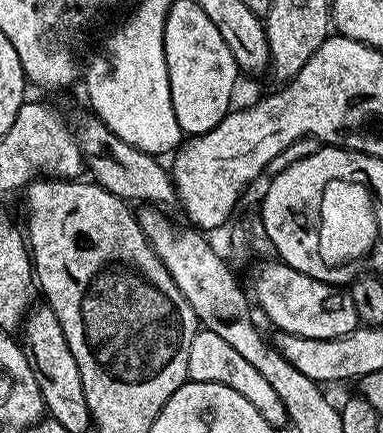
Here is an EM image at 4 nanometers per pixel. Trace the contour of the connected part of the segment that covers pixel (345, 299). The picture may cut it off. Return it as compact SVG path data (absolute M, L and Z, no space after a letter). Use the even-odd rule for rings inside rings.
M267 262L261 267L255 278L254 299L278 331L297 337L335 338L359 326L356 306L348 289L309 278L282 262Z

